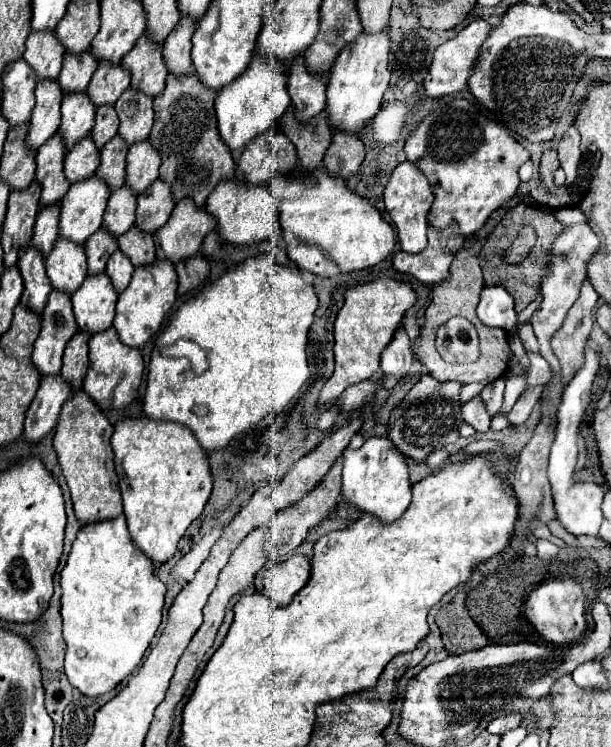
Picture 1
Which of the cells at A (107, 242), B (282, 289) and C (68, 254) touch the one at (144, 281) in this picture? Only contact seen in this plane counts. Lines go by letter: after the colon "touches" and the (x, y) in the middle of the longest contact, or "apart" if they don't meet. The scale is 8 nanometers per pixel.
A: apart
B: touches (161, 327)
C: apart

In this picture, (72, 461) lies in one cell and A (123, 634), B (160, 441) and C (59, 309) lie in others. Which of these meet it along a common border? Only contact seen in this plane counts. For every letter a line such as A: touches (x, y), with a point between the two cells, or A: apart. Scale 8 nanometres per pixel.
A: touches (101, 519)
B: touches (115, 469)
C: apart

